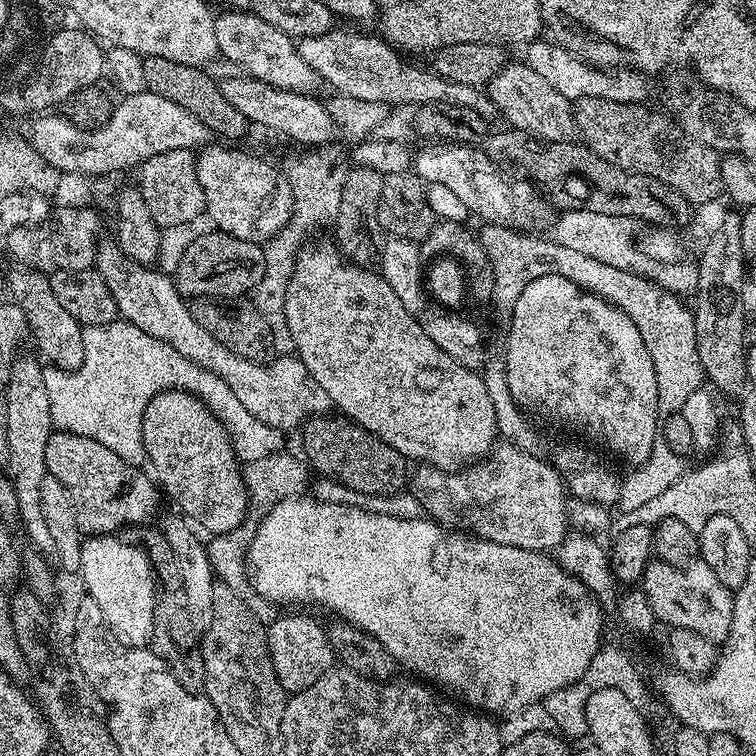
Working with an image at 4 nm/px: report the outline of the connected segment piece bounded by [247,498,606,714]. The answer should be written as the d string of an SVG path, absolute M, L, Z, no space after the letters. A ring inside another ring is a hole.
M315 498L304 499L277 500L270 514L266 514L266 518L258 526L254 534L254 542L250 542L247 562L254 590L262 594L262 598L271 600L277 606L317 604L318 607L325 608L328 612L336 612L332 614L348 624L358 626L366 634L382 642L382 646L390 650L390 654L396 659L401 669L409 668L410 671L417 672L417 674L412 674L419 677L421 681L451 694L457 701L467 705L469 709L479 710L484 714L520 712L532 704L543 702L555 691L571 687L587 674L591 660L602 645L600 635L604 632L604 617L606 616L583 582L560 567L551 555L534 550L522 550L518 546L502 546L498 542L473 538L471 535L458 531L451 532L443 524L437 524L431 518L403 520L399 514L383 516L382 513L372 512L368 508L358 509L348 505L334 506Z

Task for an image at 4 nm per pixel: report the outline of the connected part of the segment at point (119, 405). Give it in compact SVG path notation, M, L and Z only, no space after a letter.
M117 318L108 325L90 325L82 334L84 357L82 366L74 370L44 368L46 398L50 398L50 418L57 432L82 434L82 438L94 438L102 442L118 458L137 466L145 463L142 426L148 403L160 392L183 390L196 396L224 424L237 460L250 466L254 462L275 455L285 447L281 429L258 422L242 402L238 402L234 390L205 368L199 368L190 358L178 354L174 346L138 330L130 321Z

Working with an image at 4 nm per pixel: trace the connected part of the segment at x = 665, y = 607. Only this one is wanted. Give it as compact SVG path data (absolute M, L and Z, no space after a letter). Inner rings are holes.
M654 558L644 571L642 589L652 616L661 625L668 624L669 629L694 630L718 646L728 639L734 618L734 592L718 582L718 574L714 574L710 566L697 562L688 568L675 568Z

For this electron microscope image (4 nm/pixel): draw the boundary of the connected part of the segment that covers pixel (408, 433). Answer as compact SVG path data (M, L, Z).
M335 247L311 248L301 253L296 269L292 272L284 313L288 332L292 335L295 355L304 363L306 370L310 370L314 382L318 382L318 386L327 394L329 405L333 409L337 408L341 417L351 420L360 428L365 428L370 434L374 434L379 440L398 450L398 454L402 454L409 462L419 462L421 465L437 468L443 472L458 472L485 459L497 447L498 433L494 406L490 402L490 393L486 391L483 375L479 371L454 362L454 358L450 358L446 350L438 350L438 346L430 342L430 338L424 332L423 323L413 313L408 312L406 306L402 306L398 294L394 294L393 281L384 279L379 271L371 267L353 264L351 260L342 258Z

